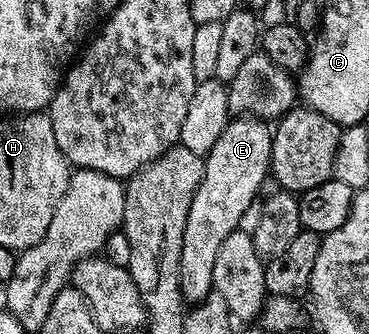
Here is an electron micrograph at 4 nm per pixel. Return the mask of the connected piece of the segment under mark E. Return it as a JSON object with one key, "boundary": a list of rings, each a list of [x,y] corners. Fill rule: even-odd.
{"boundary":[[[236,116],[229,121],[228,127],[218,136],[218,144],[210,148],[210,152],[204,158],[204,171],[202,172],[202,184],[198,184],[198,192],[194,192],[194,200],[190,200],[190,216],[186,216],[186,232],[182,232],[182,260],[180,261],[180,287],[185,303],[195,304],[202,301],[208,294],[213,293],[214,284],[214,263],[218,257],[218,251],[222,249],[222,244],[230,232],[241,229],[244,217],[248,214],[248,209],[252,206],[252,201],[256,198],[256,193],[264,186],[264,181],[269,181],[272,168],[272,135],[273,127],[263,118],[250,118],[247,116]]]}

